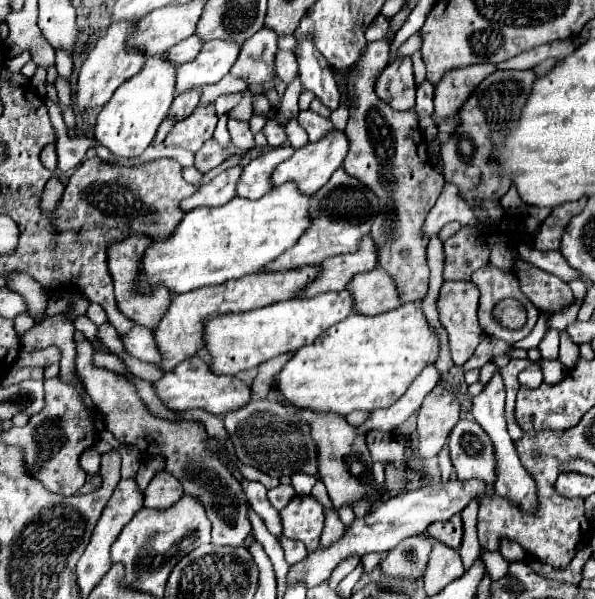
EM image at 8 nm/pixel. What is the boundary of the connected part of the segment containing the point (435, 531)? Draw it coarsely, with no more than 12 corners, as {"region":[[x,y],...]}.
{"region":[[460,515],[436,521],[428,533],[444,545],[458,549],[462,541]]}

